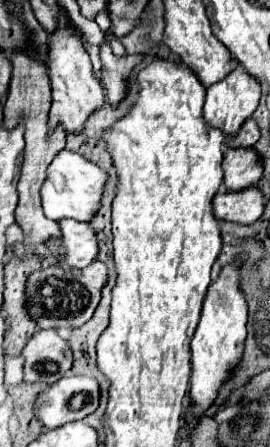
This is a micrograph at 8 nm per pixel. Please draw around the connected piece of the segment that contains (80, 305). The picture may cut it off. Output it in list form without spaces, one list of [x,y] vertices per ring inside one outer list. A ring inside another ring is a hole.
[[[99,259],[83,269],[63,269],[59,265],[37,269],[27,277],[25,283],[27,313],[41,329],[77,329],[93,317],[93,311],[101,299],[101,287],[105,285],[105,279],[107,269]]]

